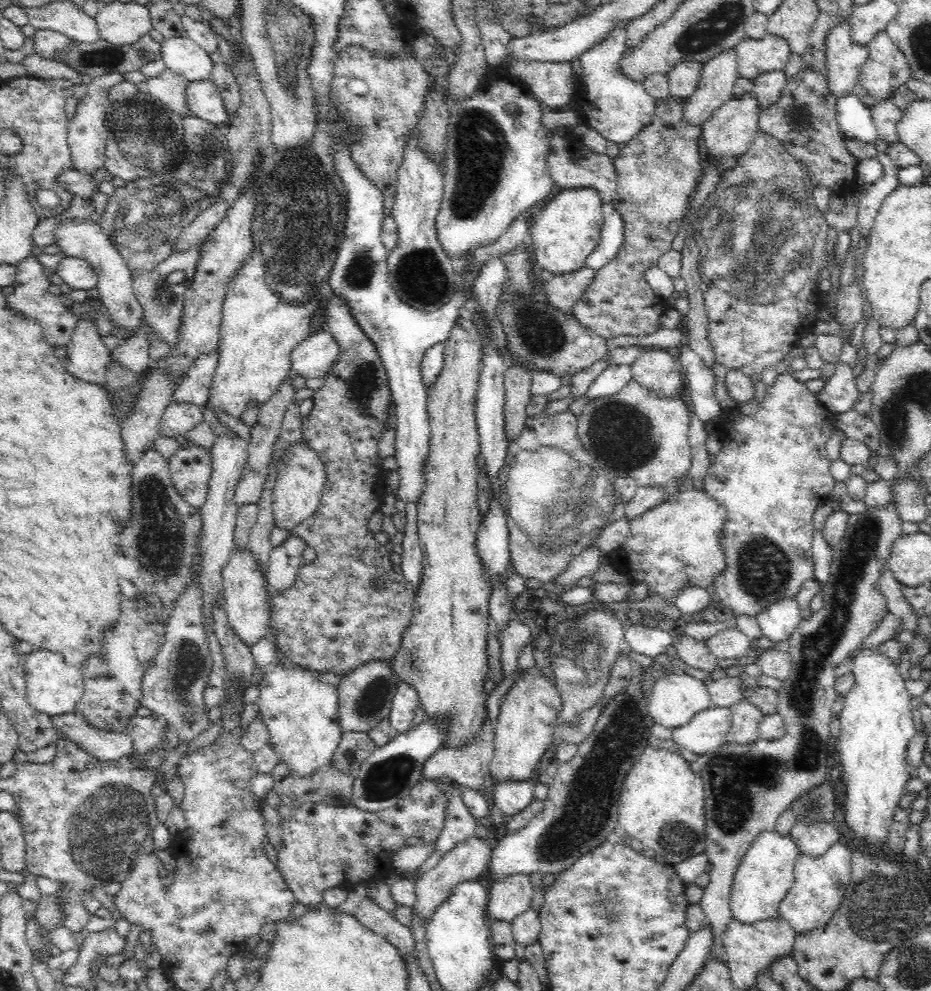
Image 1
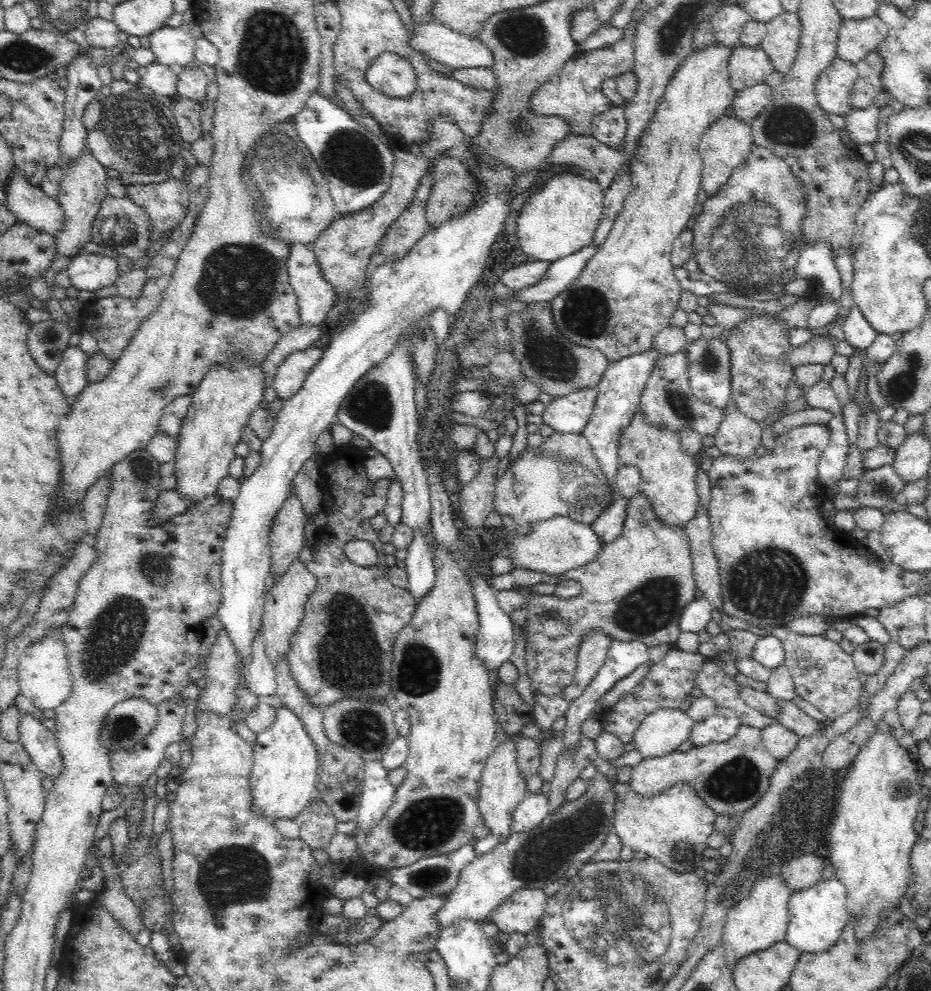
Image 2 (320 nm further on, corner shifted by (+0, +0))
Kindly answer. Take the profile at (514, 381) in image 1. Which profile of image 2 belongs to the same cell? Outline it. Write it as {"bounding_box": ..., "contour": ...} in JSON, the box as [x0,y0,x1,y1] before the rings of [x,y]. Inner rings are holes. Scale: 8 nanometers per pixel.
{"bounding_box":[458,456,498,530],"contour":[[[494,456],[489,460],[481,461],[478,474],[463,486],[459,494],[458,513],[469,530],[484,528],[484,521],[494,510],[496,464],[498,459]]]}

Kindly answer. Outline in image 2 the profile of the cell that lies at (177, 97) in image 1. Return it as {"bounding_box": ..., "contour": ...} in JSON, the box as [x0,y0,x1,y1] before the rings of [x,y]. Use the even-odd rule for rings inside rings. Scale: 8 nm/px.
{"bounding_box":[137,61,177,96],"contour":[[[152,61],[150,64],[137,68],[139,83],[147,86],[156,94],[162,96],[175,96],[177,94],[177,69],[158,64]]]}

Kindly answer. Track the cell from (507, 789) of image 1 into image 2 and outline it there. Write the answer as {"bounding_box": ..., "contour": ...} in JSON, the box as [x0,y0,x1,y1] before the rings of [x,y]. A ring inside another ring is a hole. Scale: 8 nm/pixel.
{"bounding_box":[512,793,551,833],"contour":[[[527,793],[513,812],[512,830],[515,833],[531,831],[551,812],[551,807],[547,802],[547,796],[543,796],[541,793]]]}

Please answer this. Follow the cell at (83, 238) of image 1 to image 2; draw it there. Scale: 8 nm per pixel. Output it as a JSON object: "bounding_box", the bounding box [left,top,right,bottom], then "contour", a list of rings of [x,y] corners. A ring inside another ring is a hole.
{"bounding_box":[5,166,64,235],"contour":[[[14,166],[8,176],[5,190],[5,204],[14,213],[17,220],[36,231],[53,235],[60,231],[64,211],[56,199],[49,197],[38,186],[32,186],[21,168]]]}

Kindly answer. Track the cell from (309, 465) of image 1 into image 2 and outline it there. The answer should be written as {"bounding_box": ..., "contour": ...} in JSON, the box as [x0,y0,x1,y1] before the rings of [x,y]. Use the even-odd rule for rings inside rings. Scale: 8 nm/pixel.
{"bounding_box":[268,495,306,579],"contour":[[[297,495],[284,500],[276,516],[272,518],[271,534],[268,536],[270,573],[279,579],[290,565],[298,559],[306,545],[304,511]]]}

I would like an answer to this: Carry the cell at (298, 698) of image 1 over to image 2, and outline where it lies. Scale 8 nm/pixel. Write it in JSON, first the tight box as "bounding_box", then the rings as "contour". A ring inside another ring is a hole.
{"bounding_box":[248,706,319,824],"contour":[[[285,706],[276,710],[275,717],[272,726],[257,736],[248,780],[253,804],[252,812],[260,812],[260,815],[270,819],[272,824],[278,819],[295,820],[300,811],[312,802],[316,793],[319,770],[315,744],[305,732],[299,716]]]}

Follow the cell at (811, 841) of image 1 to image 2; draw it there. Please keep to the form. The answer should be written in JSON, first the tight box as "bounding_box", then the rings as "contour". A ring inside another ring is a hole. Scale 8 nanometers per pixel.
{"bounding_box":[780,854,826,895],"contour":[[[814,854],[792,857],[792,860],[782,868],[780,876],[788,885],[791,895],[820,882],[826,864],[820,856],[814,856]]]}

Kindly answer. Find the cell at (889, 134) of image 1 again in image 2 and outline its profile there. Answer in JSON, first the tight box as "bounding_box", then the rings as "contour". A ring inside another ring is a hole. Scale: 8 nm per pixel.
{"bounding_box":[842,104,883,145],"contour":[[[874,104],[864,109],[851,109],[844,116],[842,130],[848,132],[852,142],[858,145],[871,145],[874,141],[883,137],[876,128],[879,108]]]}

